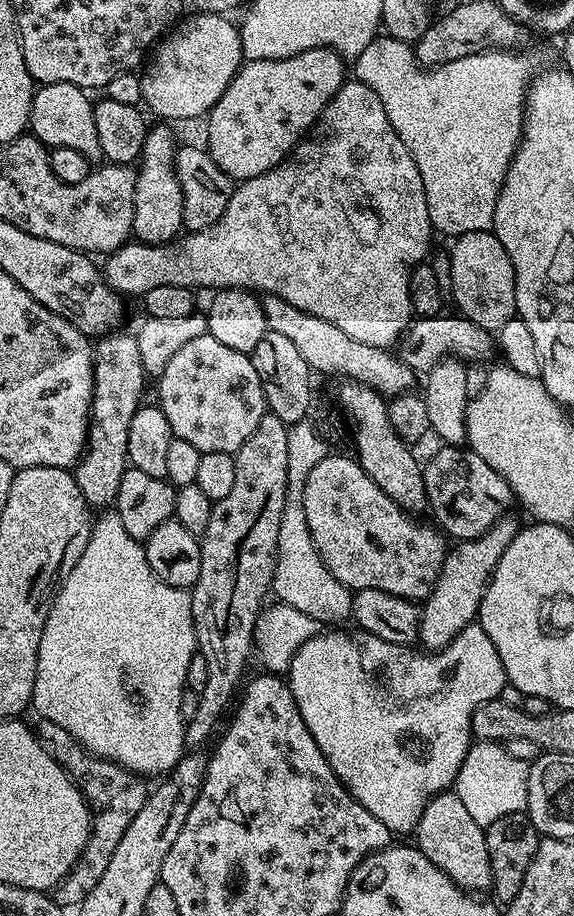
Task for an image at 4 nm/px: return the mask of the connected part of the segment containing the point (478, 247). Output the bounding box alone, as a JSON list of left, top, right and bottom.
[448,232,517,330]

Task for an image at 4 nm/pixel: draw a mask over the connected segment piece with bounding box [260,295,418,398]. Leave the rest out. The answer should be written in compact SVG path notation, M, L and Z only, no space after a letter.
M265 295L260 300L260 305L268 323L268 331L283 334L289 342L294 342L294 347L302 353L302 358L306 358L313 373L325 372L328 376L344 376L340 378L364 384L385 398L411 393L417 387L417 372L410 370L410 366L402 362L395 351L366 346L366 342L350 338L350 334L345 334L342 330L338 330L338 326L326 322L326 318L314 318L314 314L306 314L306 310L290 306L286 298Z

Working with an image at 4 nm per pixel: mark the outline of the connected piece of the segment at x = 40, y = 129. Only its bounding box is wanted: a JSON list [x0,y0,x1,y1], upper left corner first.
[28,82,104,162]

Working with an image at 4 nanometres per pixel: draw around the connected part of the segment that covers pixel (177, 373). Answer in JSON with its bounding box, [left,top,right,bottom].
[158,334,266,454]

